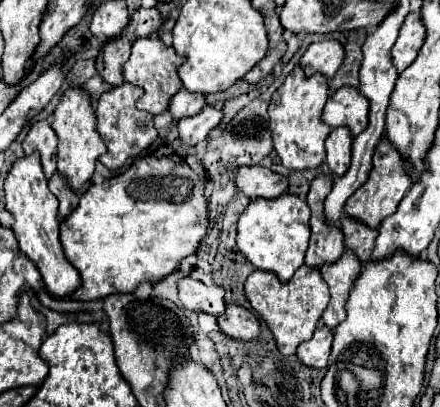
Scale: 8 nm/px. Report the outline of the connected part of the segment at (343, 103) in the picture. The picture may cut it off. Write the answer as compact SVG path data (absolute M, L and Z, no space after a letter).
M345 85L329 97L323 109L323 121L333 129L347 125L353 135L359 135L369 125L369 105L369 99L363 97L359 89Z

